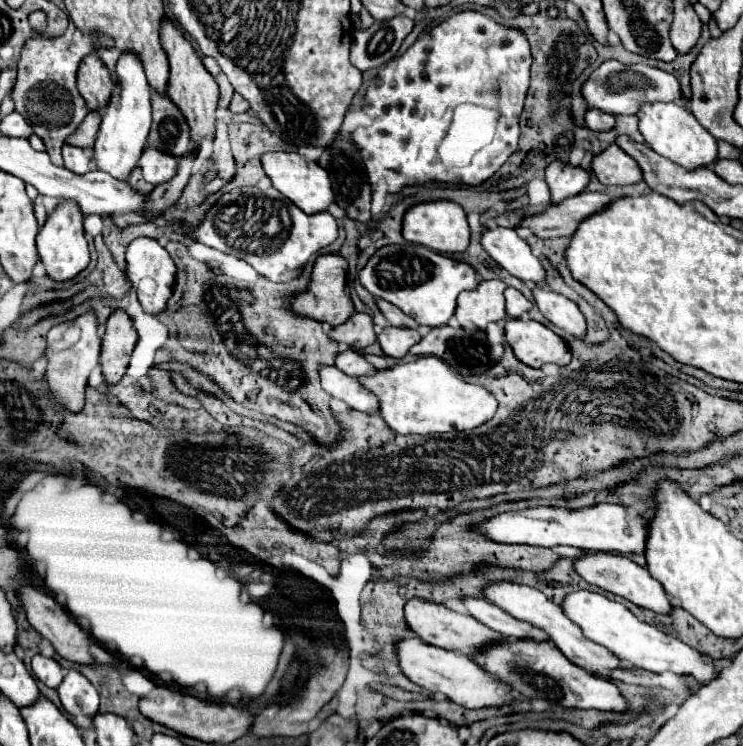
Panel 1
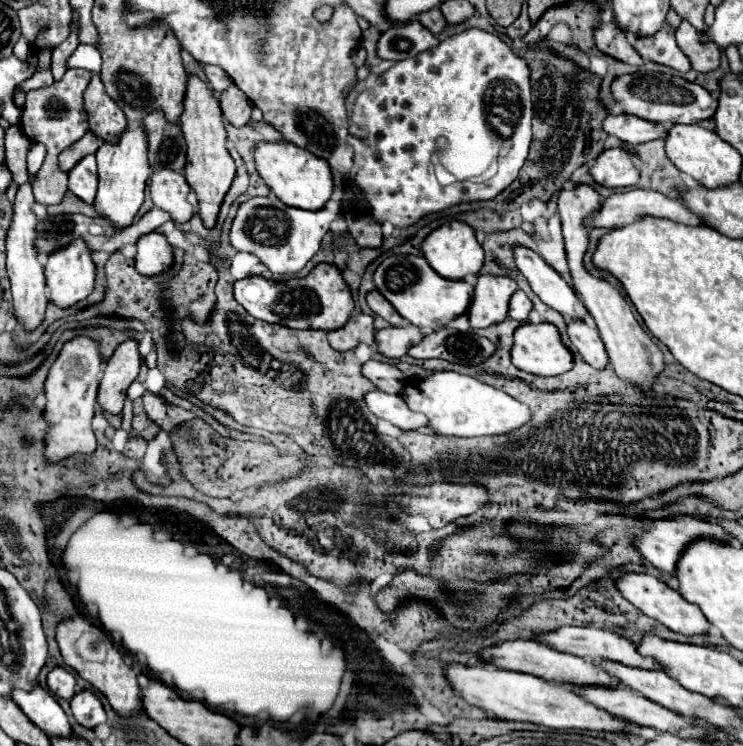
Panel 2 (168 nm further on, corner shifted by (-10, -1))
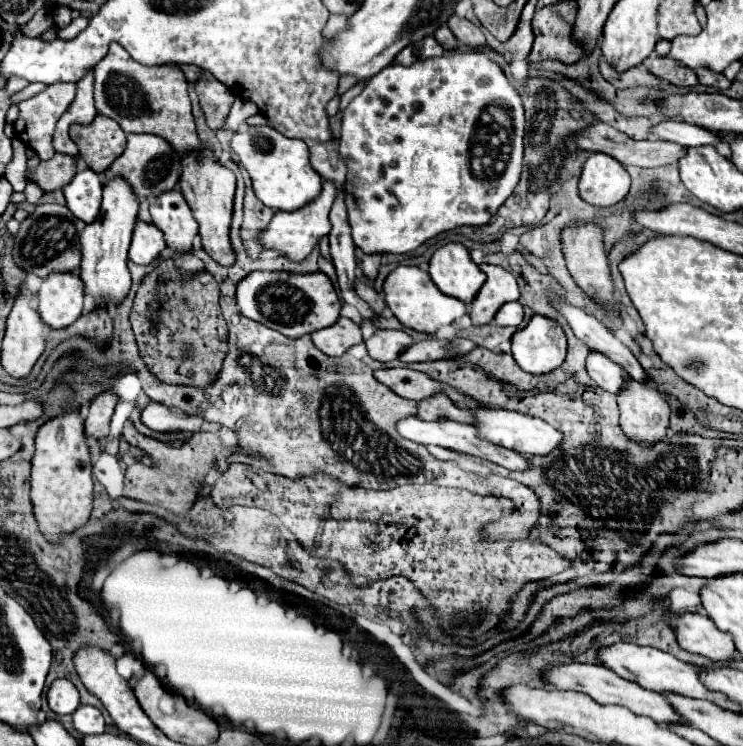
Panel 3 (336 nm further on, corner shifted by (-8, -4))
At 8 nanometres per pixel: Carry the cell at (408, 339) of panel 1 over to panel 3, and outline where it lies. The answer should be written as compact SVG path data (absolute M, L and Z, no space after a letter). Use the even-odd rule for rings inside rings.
M377 329L365 341L365 345L367 345L371 359L387 363L387 361L397 359L407 347L411 347L413 339L405 331L381 331L381 329Z

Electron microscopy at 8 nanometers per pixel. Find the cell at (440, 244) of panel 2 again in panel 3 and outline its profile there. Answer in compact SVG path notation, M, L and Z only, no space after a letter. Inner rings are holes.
M447 243L439 247L429 261L429 275L437 289L445 295L463 299L465 303L471 303L485 283L485 273L471 259L463 243Z

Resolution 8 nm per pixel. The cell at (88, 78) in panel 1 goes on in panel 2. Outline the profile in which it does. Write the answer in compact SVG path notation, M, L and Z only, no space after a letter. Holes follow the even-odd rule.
M97 74L87 86L83 102L89 118L89 130L103 142L119 142L121 134L127 130L127 120L123 110L103 90L101 78Z

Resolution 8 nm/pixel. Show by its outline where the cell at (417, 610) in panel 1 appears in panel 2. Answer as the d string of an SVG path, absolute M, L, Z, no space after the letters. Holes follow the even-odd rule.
M533 640L503 642L501 646L483 650L483 656L493 666L499 666L503 670L513 670L513 672L539 676L539 678L549 680L549 682L561 682L561 684L573 684L573 686L601 686L601 688L621 686L621 682L615 680L615 676L607 676L607 672L603 672L601 668L595 668L595 664L591 664L589 660L583 660L579 656L571 656L571 654L565 654L565 652L557 652L549 646L545 646L541 642L533 642Z

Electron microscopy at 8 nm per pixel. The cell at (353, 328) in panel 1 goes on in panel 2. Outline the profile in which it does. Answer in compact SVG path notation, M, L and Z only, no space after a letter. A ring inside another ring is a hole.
M367 314L351 316L343 328L327 332L327 340L339 352L353 350L359 344L373 344L375 342L373 318Z

